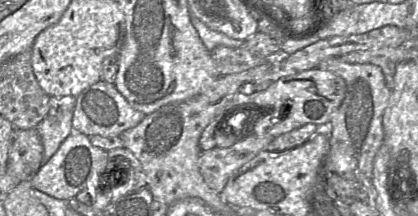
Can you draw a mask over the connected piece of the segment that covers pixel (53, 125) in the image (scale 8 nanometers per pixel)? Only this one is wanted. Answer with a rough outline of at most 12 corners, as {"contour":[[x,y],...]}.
{"contour":[[73,110],[47,115],[35,128],[45,161],[73,132]]}

